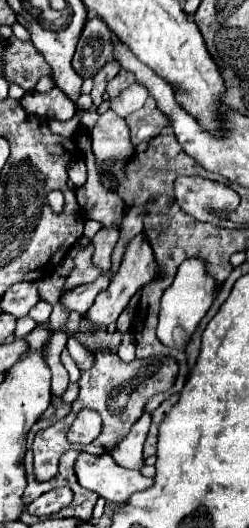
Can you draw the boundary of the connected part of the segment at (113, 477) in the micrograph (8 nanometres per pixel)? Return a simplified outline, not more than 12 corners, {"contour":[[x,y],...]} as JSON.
{"contour":[[79,453],[81,487],[115,505],[155,483],[111,455]]}

